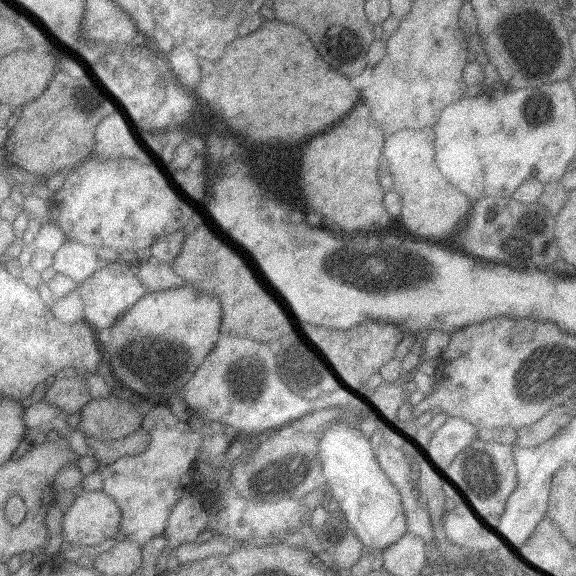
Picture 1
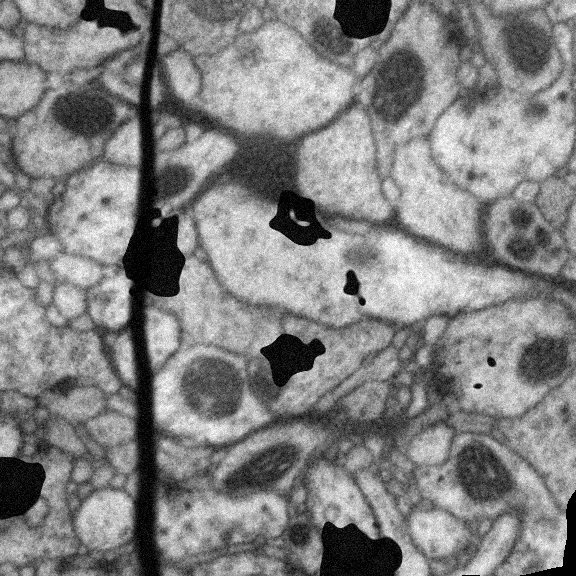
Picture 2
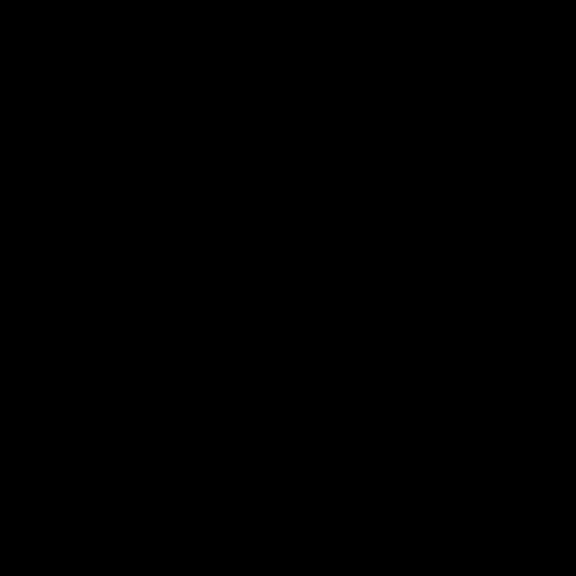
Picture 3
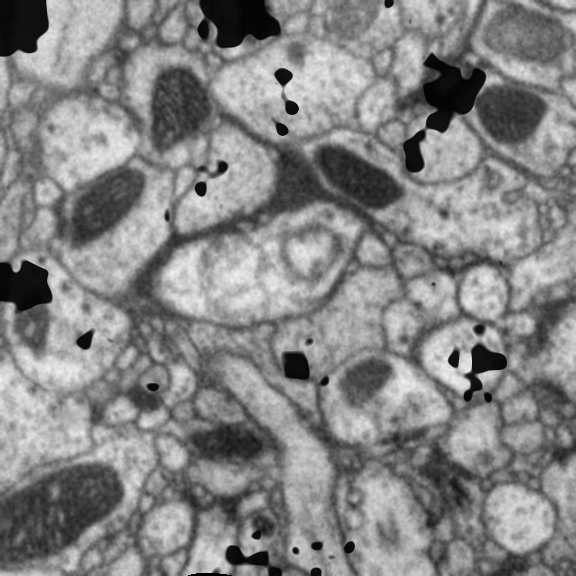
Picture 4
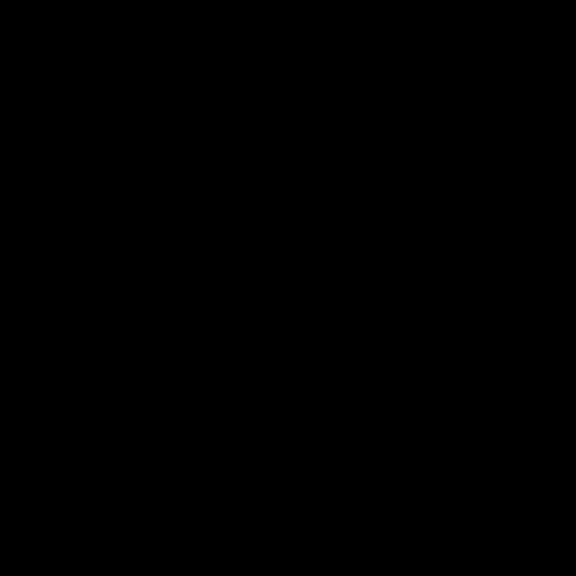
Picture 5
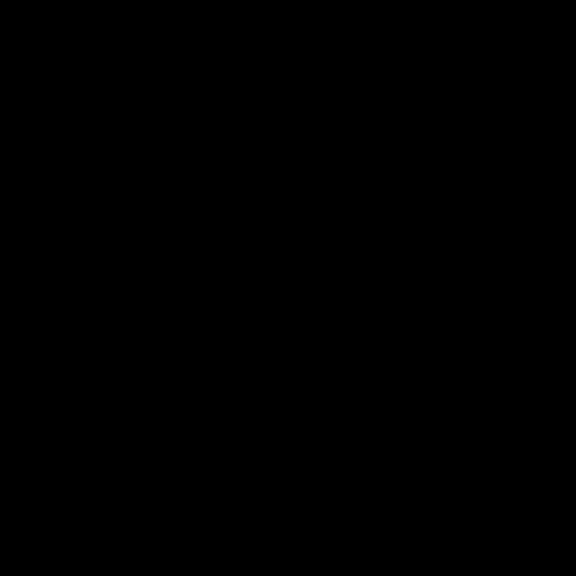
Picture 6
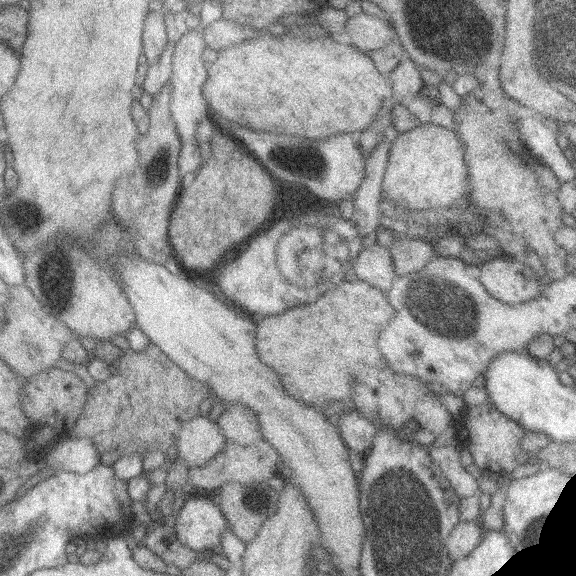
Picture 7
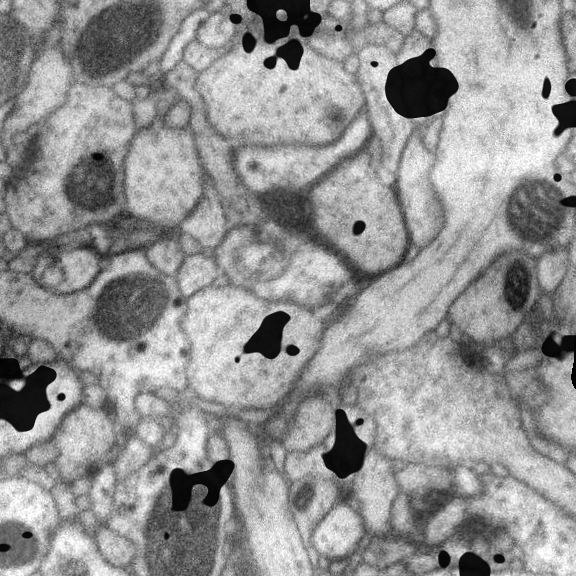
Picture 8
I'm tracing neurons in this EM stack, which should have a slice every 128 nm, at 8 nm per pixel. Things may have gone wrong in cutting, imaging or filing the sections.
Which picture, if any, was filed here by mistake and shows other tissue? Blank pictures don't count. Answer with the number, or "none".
none

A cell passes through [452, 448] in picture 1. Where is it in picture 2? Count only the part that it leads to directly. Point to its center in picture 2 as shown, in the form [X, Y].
[431, 448]

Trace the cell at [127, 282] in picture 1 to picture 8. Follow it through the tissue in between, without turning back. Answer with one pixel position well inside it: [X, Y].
[65, 270]

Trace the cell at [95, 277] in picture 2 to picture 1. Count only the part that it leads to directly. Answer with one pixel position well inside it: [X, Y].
[78, 260]

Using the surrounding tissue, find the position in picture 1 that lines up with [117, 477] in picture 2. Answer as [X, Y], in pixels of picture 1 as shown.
[93, 474]

